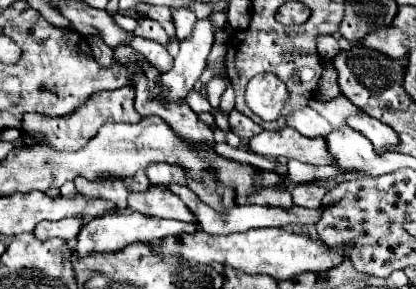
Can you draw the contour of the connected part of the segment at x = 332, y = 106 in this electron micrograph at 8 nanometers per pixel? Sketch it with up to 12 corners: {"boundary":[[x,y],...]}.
{"boundary":[[342,94],[328,102],[312,98],[310,106],[332,124],[348,126],[350,116],[364,114]]}

